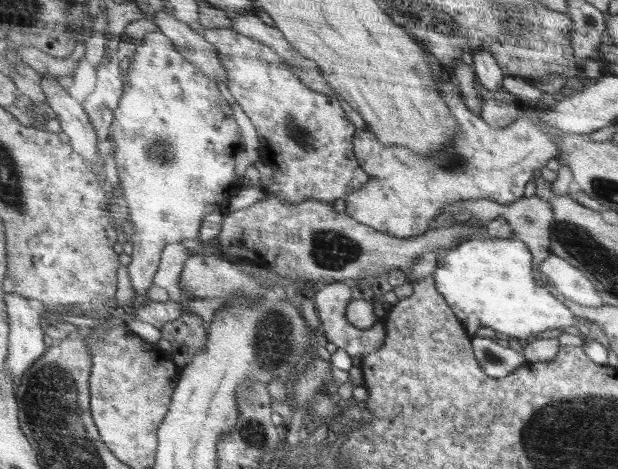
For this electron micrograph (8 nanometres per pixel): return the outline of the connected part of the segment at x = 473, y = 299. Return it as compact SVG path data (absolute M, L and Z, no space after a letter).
M478 235L451 247L447 255L438 258L432 275L439 293L446 298L446 303L471 337L485 326L518 339L571 325L582 335L588 333L585 318L573 315L563 301L535 285L531 275L531 252L525 242L513 238L487 239Z

